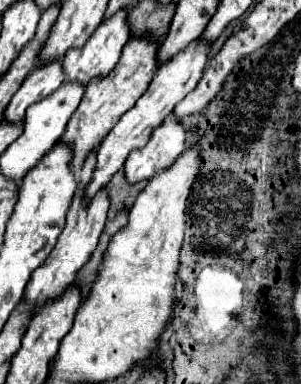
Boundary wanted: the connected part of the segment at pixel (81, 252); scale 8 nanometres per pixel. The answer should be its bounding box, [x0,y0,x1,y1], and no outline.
[26,149,108,311]

